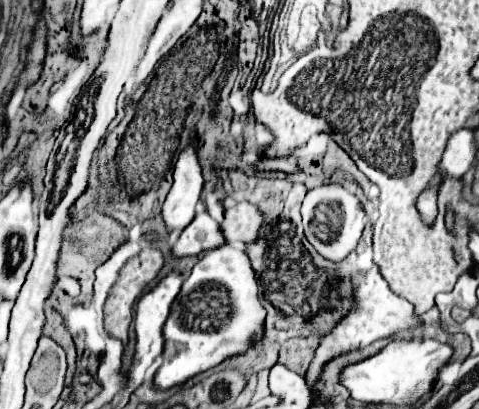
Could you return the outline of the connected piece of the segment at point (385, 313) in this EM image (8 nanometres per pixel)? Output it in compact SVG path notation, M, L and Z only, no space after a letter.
M373 265L369 271L365 273L357 273L349 277L351 281L351 297L353 297L353 311L349 311L347 315L343 315L339 319L339 323L331 329L329 335L325 335L321 339L321 345L317 349L315 359L309 365L307 371L307 379L313 383L317 379L317 375L321 373L321 367L341 355L343 351L351 351L353 343L373 343L375 339L381 337L389 337L389 335L401 335L405 333L409 327L417 325L417 317L413 313L413 305L407 303L405 299L401 299L399 295L395 295L389 285L383 281L381 273L377 271L377 267Z

